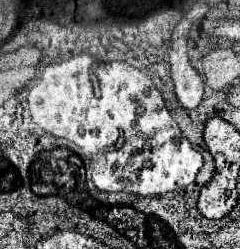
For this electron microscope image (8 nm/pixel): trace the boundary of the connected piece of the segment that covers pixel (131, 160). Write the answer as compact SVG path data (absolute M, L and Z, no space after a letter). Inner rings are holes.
M76 54L64 62L46 66L40 80L28 90L28 110L34 122L48 134L66 138L86 150L86 158L92 168L92 182L102 192L130 192L138 196L156 196L186 188L194 182L202 168L202 154L182 136L182 130L174 122L172 114L162 100L154 82L138 68L126 62L98 62L90 54ZM90 72L98 76L102 96L94 94Z

